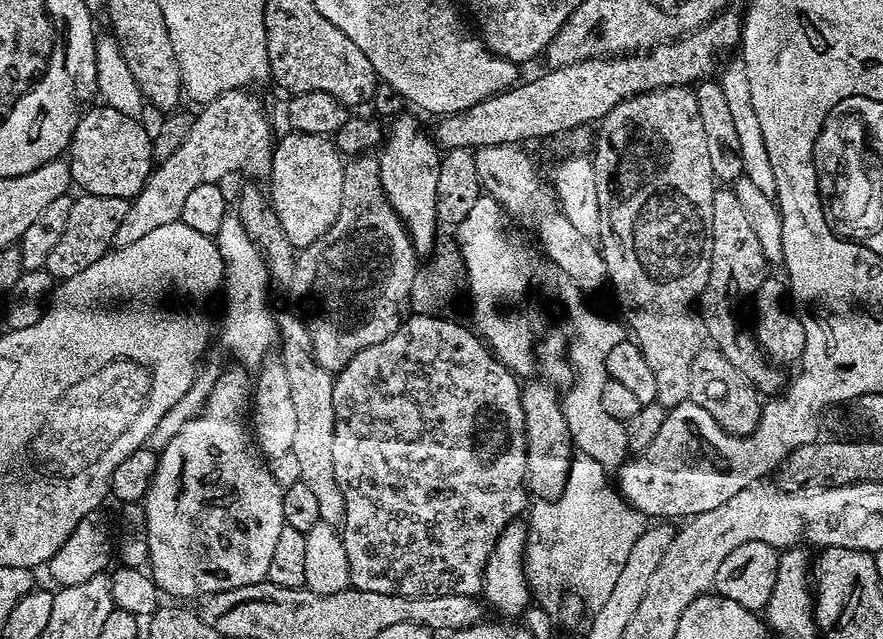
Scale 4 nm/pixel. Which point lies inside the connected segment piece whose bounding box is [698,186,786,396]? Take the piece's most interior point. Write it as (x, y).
(737, 264)

